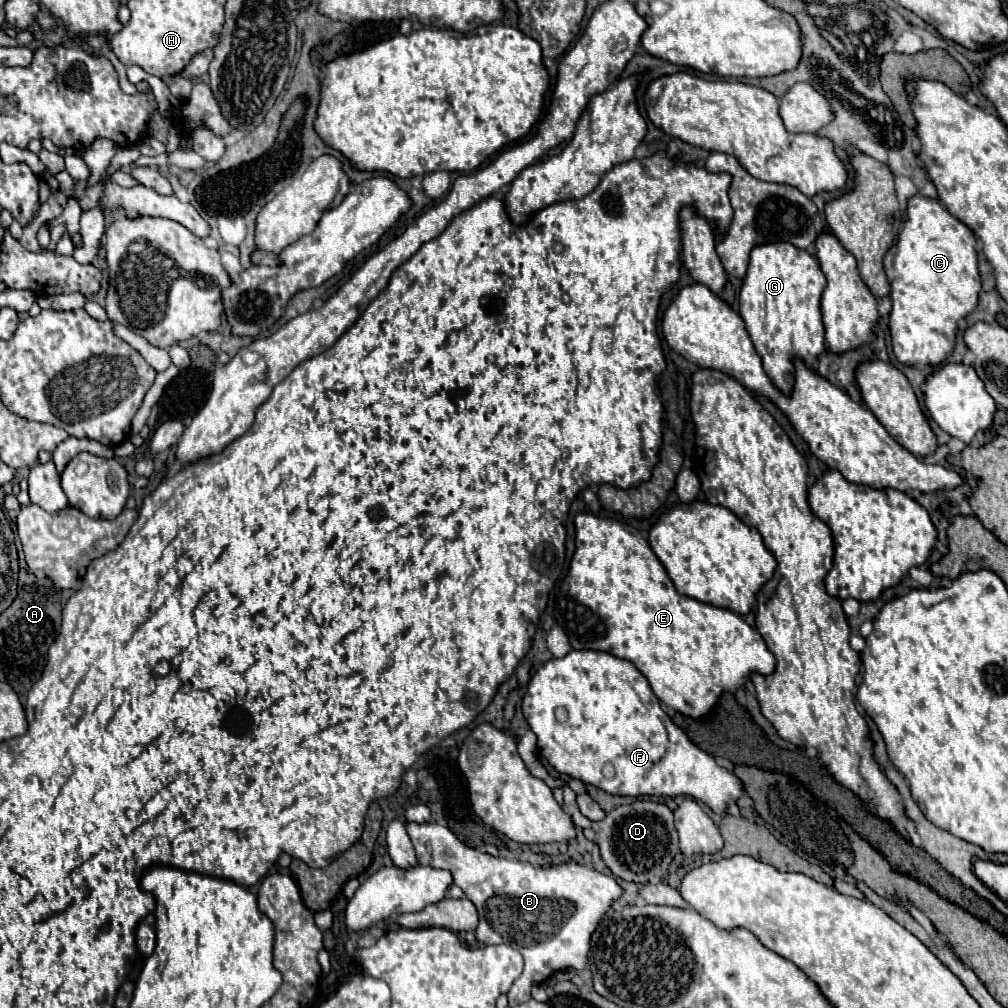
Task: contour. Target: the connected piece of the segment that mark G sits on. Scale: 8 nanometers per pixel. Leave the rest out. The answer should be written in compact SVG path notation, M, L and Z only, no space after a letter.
M778 241L758 245L750 253L748 271L740 289L740 315L746 323L750 339L762 357L764 369L782 393L790 393L794 385L792 359L802 359L808 367L824 353L824 325L820 313L820 297L826 279L818 261L792 243Z

